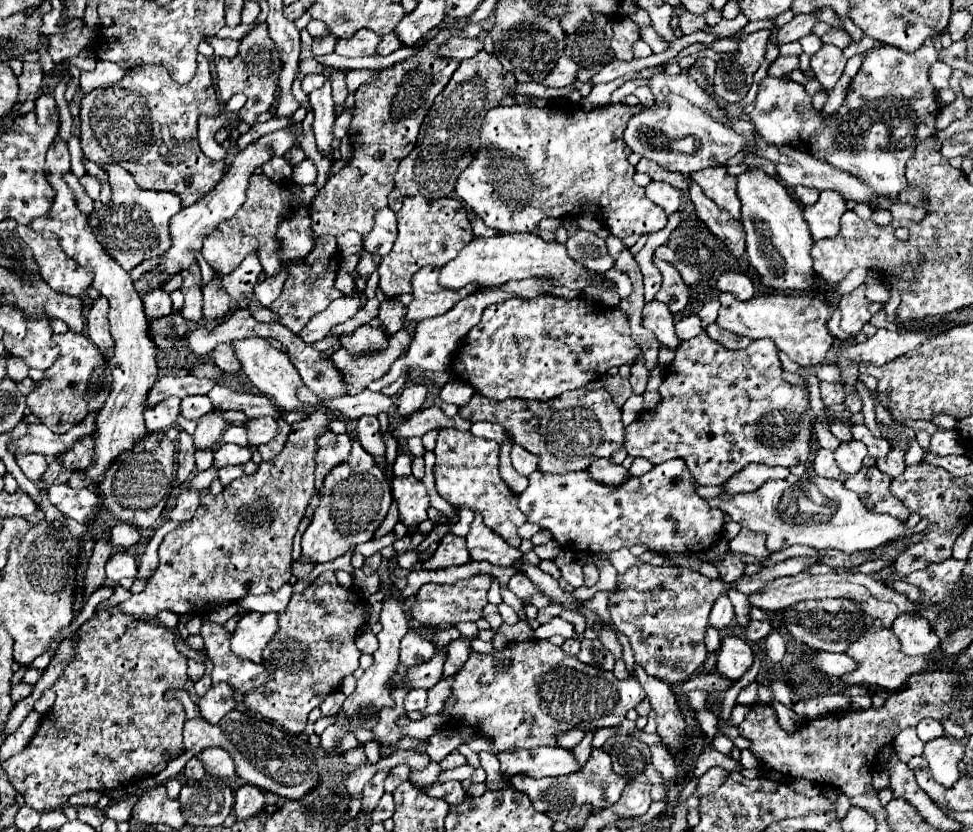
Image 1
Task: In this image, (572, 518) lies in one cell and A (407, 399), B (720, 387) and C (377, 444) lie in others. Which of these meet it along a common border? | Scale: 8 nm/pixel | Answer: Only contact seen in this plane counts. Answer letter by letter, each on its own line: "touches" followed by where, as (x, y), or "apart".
A: apart
B: touches (682, 461)
C: apart

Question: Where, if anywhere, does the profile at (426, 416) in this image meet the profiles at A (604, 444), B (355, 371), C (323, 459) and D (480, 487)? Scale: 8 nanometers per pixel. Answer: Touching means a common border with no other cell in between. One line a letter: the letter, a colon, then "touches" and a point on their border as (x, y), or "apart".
A: touches (466, 417)
B: apart
C: apart
D: touches (454, 428)

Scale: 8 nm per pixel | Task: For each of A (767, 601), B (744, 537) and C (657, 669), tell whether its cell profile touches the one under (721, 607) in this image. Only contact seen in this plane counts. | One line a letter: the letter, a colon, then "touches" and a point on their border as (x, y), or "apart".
A: apart
B: apart
C: touches (711, 609)

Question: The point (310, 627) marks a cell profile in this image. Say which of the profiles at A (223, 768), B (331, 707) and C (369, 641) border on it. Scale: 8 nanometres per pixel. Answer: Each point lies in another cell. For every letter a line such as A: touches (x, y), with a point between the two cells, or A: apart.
A: apart
B: touches (326, 696)
C: touches (354, 641)

